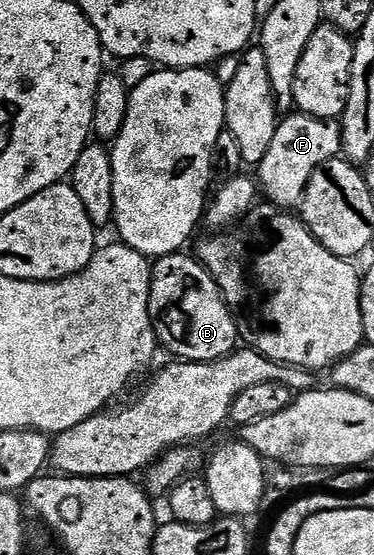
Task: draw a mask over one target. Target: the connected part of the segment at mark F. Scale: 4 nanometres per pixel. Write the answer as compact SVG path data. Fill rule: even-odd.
M299 113L281 118L270 150L258 164L258 187L263 198L281 209L295 208L304 197L310 177L314 177L314 169L341 154L341 141L340 125L335 119L315 119Z

